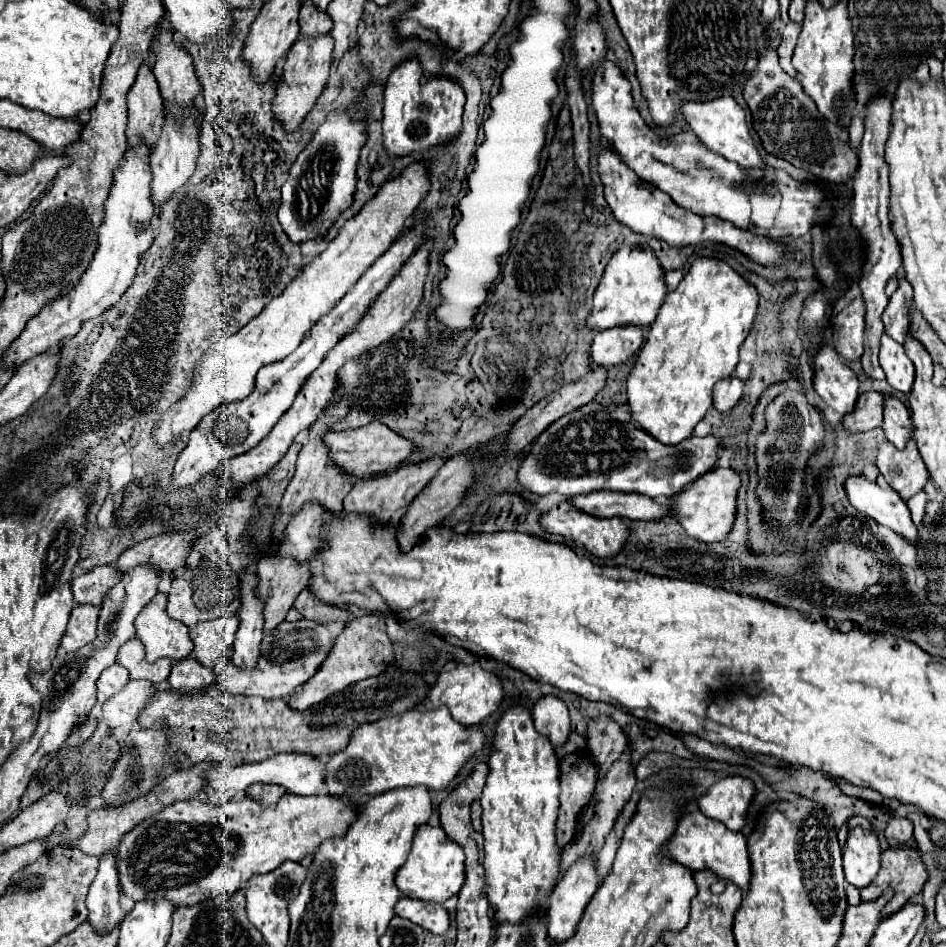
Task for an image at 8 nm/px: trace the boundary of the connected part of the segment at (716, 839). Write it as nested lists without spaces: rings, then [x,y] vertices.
[[[697,809],[685,811],[679,817],[677,829],[675,829],[673,837],[669,839],[669,843],[665,843],[665,849],[667,849],[669,859],[675,859],[677,863],[681,863],[687,869],[693,869],[693,871],[711,869],[719,877],[731,879],[735,885],[739,885],[743,889],[743,893],[749,887],[751,863],[749,863],[749,855],[747,855],[747,839],[739,831],[729,831],[723,827],[723,823],[717,823],[717,821],[705,817]]]

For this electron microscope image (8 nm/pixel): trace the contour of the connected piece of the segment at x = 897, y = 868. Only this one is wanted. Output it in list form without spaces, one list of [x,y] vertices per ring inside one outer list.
[[[889,847],[881,853],[881,869],[877,877],[861,889],[861,901],[877,899],[887,887],[893,889],[893,897],[883,907],[881,915],[889,917],[899,911],[911,897],[921,893],[927,881],[927,871],[921,855],[909,847]]]

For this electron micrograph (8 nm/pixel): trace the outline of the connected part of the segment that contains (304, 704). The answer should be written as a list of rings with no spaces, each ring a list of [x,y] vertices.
[[[377,613],[355,617],[345,627],[345,631],[335,639],[335,645],[329,651],[323,665],[319,667],[317,675],[313,675],[313,679],[309,679],[309,683],[305,683],[301,691],[295,691],[293,695],[289,695],[289,707],[305,711],[311,705],[325,701],[329,695],[339,693],[357,681],[383,673],[387,667],[391,667],[391,661],[393,661],[393,645],[391,645],[391,639],[387,637],[383,617]]]

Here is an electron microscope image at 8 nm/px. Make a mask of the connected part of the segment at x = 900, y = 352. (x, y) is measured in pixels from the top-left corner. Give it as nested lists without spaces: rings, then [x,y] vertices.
[[[889,335],[881,337],[881,353],[879,353],[879,363],[885,371],[887,383],[899,391],[899,393],[911,393],[913,389],[913,379],[915,379],[915,367],[911,359],[905,355],[905,349],[889,339]]]

